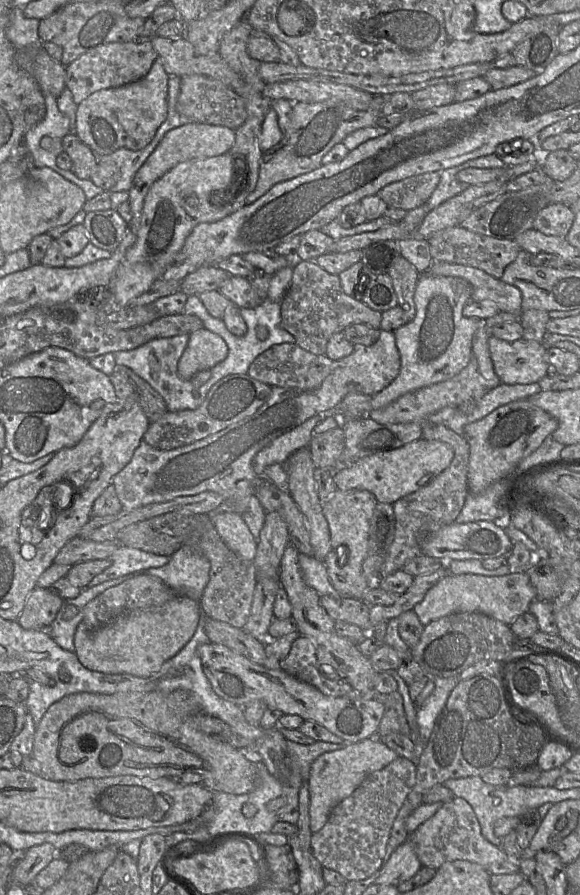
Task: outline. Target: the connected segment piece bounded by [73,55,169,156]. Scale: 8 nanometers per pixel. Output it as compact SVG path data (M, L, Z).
M158 55L150 71L140 80L96 91L78 104L73 132L96 156L108 155L120 148L144 148L167 117L168 79Z

